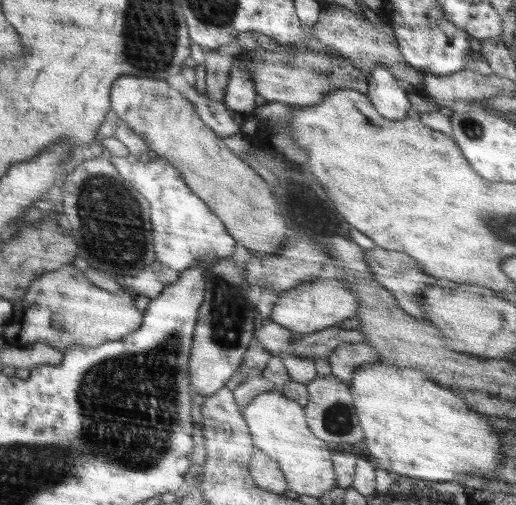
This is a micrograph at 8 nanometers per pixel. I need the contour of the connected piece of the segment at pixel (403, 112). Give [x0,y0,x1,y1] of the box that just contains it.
[365,66,413,121]

